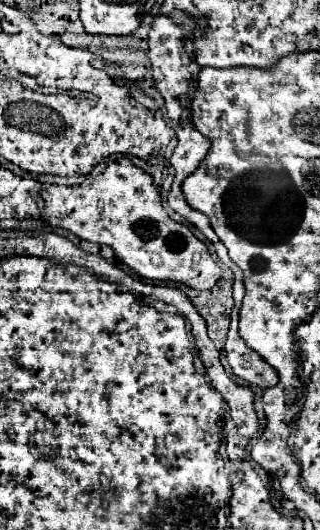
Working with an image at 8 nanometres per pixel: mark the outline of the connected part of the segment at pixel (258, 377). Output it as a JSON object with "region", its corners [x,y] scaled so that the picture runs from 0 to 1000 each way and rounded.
{"region":[[[728,579],[722,617],[716,617],[709,655],[703,655],[703,666],[709,666],[709,677],[716,677],[722,700],[747,715],[759,715],[759,719],[772,719],[784,726],[803,726],[816,734],[834,734],[834,730],[866,726],[866,719],[872,719],[866,700],[816,670],[803,670],[791,658],[778,658],[766,651],[766,643],[747,636],[741,598],[747,598],[747,583]]]}

